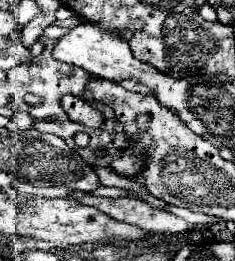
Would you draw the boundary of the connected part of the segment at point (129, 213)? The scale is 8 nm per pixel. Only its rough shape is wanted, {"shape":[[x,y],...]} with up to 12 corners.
{"shape":[[71,192],[113,220],[149,232],[197,228],[161,208],[127,196],[99,198]]}

